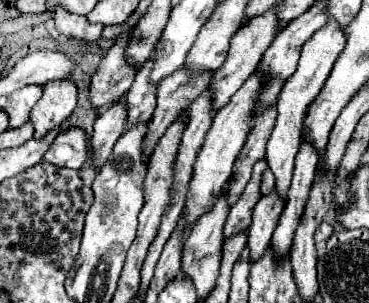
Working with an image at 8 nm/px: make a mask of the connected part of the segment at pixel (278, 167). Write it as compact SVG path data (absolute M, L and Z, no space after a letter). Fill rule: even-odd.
M327 22L323 28L315 32L315 36L311 36L305 42L305 48L301 50L301 60L297 64L297 72L289 76L289 80L285 82L285 88L281 90L281 96L277 98L279 116L277 116L273 134L267 142L267 162L269 162L271 172L275 174L275 190L283 200L287 200L287 190L289 190L291 176L293 176L293 160L301 146L301 122L303 122L305 110L311 104L313 96L321 92L341 48L345 48L345 28L337 28L337 24Z

